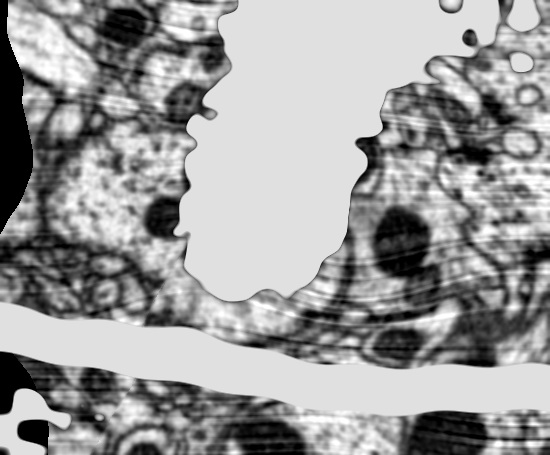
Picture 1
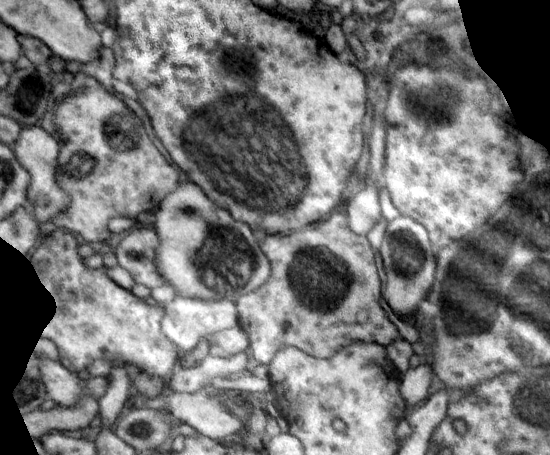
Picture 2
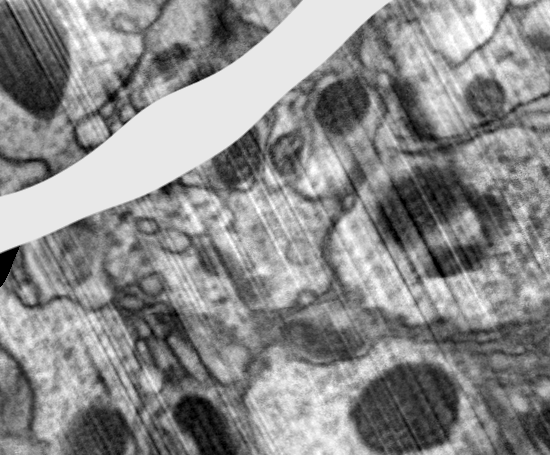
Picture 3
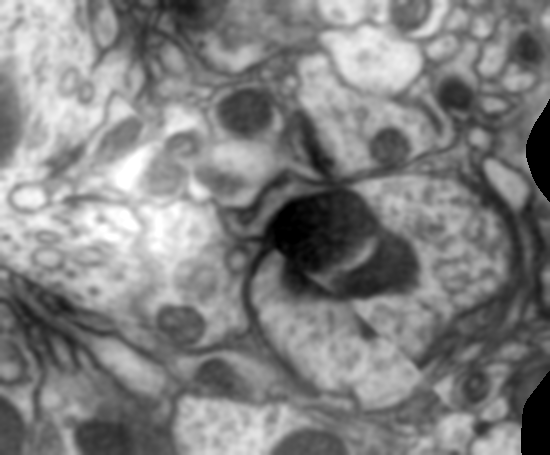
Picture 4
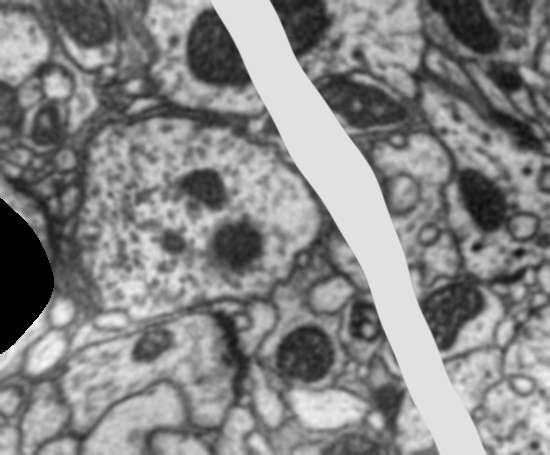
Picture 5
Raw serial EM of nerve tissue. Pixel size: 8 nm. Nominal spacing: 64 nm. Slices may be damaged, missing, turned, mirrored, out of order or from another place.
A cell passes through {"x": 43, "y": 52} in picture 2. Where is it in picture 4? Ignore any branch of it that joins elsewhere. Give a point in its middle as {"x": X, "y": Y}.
{"x": 493, "y": 105}

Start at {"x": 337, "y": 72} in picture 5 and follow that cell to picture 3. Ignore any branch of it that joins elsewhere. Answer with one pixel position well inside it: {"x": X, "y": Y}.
{"x": 403, "y": 420}

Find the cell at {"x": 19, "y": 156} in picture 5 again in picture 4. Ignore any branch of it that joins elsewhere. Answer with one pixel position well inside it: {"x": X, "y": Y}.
{"x": 511, "y": 351}

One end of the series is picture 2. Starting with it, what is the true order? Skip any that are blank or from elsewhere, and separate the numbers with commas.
2, 1, 4, 3, 5

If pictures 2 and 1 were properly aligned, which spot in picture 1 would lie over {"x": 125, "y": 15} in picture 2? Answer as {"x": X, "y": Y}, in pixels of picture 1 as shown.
{"x": 81, "y": 149}

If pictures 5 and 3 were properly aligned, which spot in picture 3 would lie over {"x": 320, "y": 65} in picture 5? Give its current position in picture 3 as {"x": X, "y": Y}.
{"x": 363, "y": 369}

